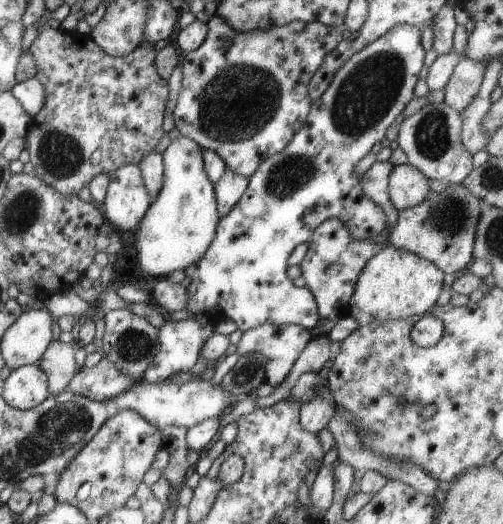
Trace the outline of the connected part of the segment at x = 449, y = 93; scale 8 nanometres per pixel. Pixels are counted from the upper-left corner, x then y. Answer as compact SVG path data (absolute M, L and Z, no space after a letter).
M463 57L445 85L444 102L455 111L463 111L477 95L483 81L487 63Z

